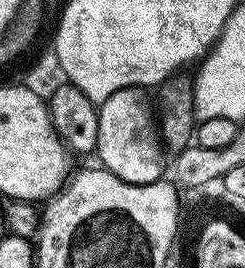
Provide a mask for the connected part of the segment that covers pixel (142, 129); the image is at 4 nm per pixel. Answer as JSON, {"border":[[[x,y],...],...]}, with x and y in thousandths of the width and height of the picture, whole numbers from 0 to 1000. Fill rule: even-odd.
{"border":[[[506,325],[445,354],[400,392],[404,481],[392,515],[392,586],[408,616],[445,642],[469,649],[502,679],[527,690],[616,690],[645,683],[673,649],[682,597],[669,597],[673,552],[649,511],[641,440],[624,381],[608,373],[612,347],[576,325]]]}

